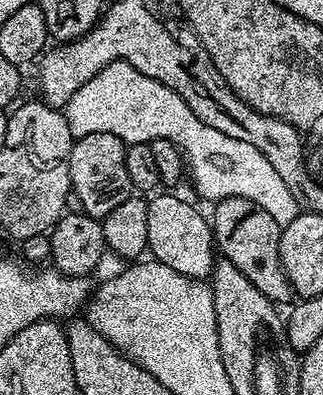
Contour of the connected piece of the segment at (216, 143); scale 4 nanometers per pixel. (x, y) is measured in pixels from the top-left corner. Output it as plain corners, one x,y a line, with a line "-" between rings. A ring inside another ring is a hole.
115,61
102,67
90,83
74,91
62,112
73,138
109,133
118,135
118,139
126,143
151,143
159,137
170,139
184,155
193,187
209,203
227,197
245,197
258,203
258,207
267,211
281,227
289,225
302,212
294,195
290,195
290,187
282,183
278,171
274,171
270,159
266,159
258,147
242,143
242,139
230,139
230,135
222,135
222,131
214,131
214,127
206,127
206,123
190,111
182,95
166,87
166,83
142,75
142,71
130,67
130,63

